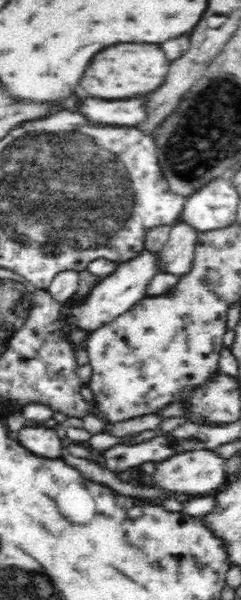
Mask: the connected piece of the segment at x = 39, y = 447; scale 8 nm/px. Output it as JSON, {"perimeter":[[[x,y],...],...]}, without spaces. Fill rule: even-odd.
{"perimeter":[[[25,427],[17,433],[17,441],[21,445],[25,445],[31,453],[39,455],[39,457],[47,457],[47,459],[61,458],[65,453],[66,443],[57,436],[54,428]]]}

